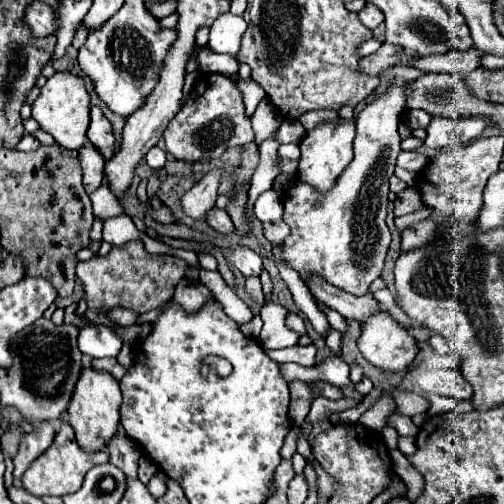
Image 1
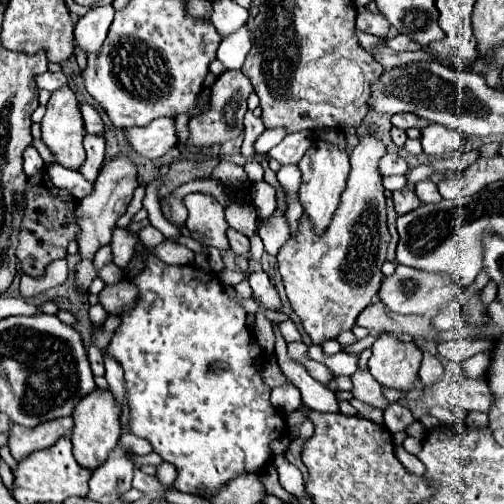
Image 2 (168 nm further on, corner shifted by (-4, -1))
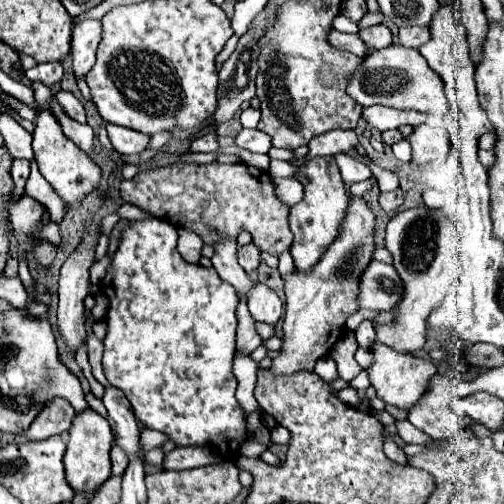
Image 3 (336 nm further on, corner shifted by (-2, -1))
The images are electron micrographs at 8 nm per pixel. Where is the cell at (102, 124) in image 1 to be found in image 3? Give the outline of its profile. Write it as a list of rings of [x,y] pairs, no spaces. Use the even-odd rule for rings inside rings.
[[[58,91],[56,93],[56,99],[58,99],[58,103],[62,105],[62,109],[66,111],[66,115],[68,117],[72,117],[72,119],[76,119],[78,123],[86,123],[86,113],[84,113],[84,107],[82,107],[82,103],[72,95],[72,93],[68,93],[68,91]]]

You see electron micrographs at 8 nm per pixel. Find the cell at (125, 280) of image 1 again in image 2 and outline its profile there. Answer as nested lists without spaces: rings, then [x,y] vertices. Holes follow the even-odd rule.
[[[122,279],[116,285],[106,285],[98,295],[98,301],[110,315],[122,315],[134,307],[138,295],[138,287],[130,279]]]

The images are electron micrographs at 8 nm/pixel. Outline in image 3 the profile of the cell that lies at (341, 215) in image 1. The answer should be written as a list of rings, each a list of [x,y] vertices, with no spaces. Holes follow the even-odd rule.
[[[352,197],[344,225],[342,225],[342,233],[330,245],[330,249],[322,255],[322,259],[314,265],[314,269],[308,273],[294,271],[292,275],[288,275],[284,279],[284,283],[286,283],[286,315],[284,315],[284,325],[282,325],[282,331],[284,331],[282,341],[284,343],[280,347],[280,355],[272,359],[272,367],[270,367],[270,371],[276,377],[294,375],[298,371],[314,371],[316,361],[330,353],[330,349],[334,347],[334,343],[338,341],[338,337],[344,331],[344,323],[346,323],[348,315],[358,311],[358,303],[356,303],[358,283],[360,283],[362,271],[366,269],[366,265],[372,259],[372,251],[374,251],[374,215],[364,199]]]

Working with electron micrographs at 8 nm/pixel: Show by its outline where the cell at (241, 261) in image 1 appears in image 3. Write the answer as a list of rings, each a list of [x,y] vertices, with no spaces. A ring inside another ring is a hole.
[[[256,283],[248,297],[248,311],[256,321],[276,325],[282,315],[282,301],[270,287]]]

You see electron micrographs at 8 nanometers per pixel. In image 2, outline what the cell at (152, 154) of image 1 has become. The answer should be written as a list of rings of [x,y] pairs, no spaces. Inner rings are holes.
[[[160,117],[148,123],[146,127],[132,127],[126,129],[126,137],[132,149],[146,159],[160,159],[166,155],[170,147],[176,145],[176,127],[174,119]]]

